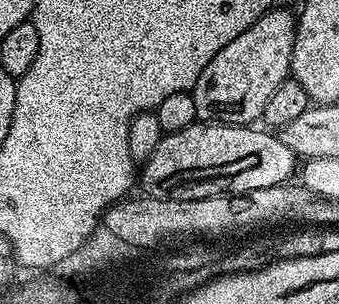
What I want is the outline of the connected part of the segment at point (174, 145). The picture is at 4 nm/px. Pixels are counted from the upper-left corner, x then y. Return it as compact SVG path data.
M199 120L188 128L180 128L180 132L163 133L152 156L141 163L140 186L142 182L146 189L143 191L160 200L200 200L225 194L237 196L289 183L299 166L298 155L284 144L282 137L269 129Z

